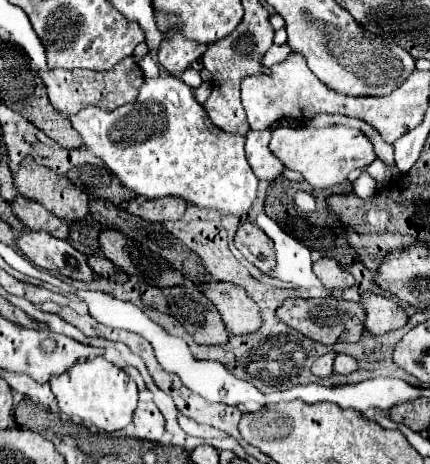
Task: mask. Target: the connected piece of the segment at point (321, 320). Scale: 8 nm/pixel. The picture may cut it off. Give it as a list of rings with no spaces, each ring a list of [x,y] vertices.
[[[334,296],[320,298],[320,300],[318,298],[310,298],[310,300],[290,298],[278,308],[278,316],[290,328],[326,346],[336,342],[360,342],[364,332],[364,306],[360,302],[348,302]]]

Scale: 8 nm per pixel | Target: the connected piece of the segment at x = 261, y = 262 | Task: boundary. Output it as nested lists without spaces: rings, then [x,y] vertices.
[[[242,224],[234,236],[234,244],[242,252],[242,256],[264,274],[268,274],[276,264],[272,240],[268,240],[268,236],[264,236],[264,232],[260,232],[256,224]]]

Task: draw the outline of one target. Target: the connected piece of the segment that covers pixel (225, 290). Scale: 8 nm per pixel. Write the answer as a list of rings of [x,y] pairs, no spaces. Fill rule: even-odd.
[[[206,282],[202,284],[202,292],[222,314],[222,320],[226,322],[230,334],[244,336],[260,330],[260,310],[240,286],[228,282]]]

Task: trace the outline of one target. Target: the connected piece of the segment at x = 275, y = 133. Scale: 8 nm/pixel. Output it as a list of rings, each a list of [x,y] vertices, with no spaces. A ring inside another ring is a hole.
[[[278,126],[272,130],[272,140],[268,144],[270,152],[290,170],[296,170],[314,188],[328,188],[342,184],[350,170],[366,168],[376,160],[376,152],[368,136],[350,126]]]

